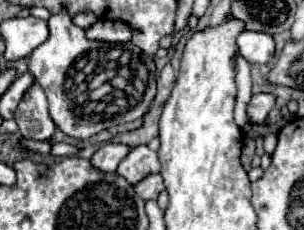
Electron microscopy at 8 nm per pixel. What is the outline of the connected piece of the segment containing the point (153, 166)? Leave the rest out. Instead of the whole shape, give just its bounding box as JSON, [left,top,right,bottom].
[117,145,159,185]

